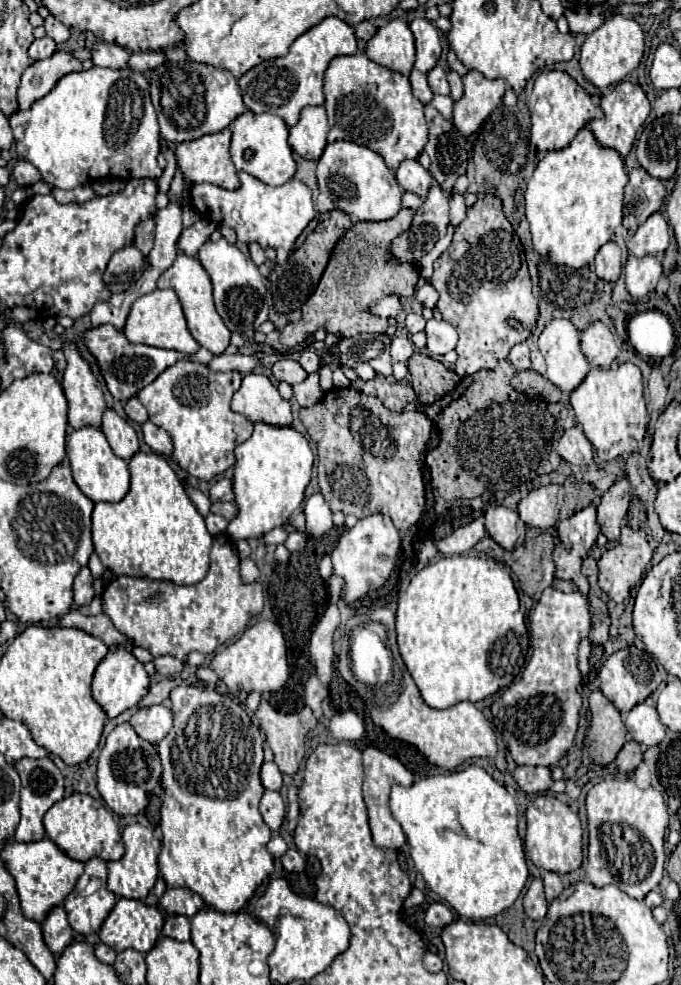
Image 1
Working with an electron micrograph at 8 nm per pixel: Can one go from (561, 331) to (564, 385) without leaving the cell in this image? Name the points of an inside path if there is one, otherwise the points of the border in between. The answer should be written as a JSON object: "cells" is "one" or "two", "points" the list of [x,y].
{"cells":"one","points":[[569,358]]}

